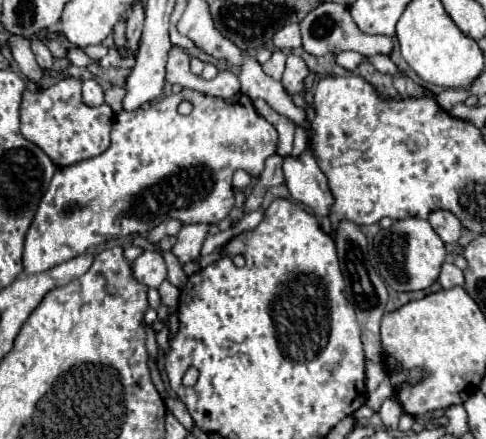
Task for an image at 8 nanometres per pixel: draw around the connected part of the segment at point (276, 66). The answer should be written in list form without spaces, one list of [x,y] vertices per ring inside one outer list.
[[[274,51],[272,59],[270,59],[268,63],[264,63],[264,65],[262,65],[264,73],[266,73],[266,75],[270,75],[272,79],[276,79],[276,81],[280,81],[280,79],[282,79],[282,73],[284,73],[286,59],[282,59],[282,57],[284,57],[284,55],[282,55],[282,51]]]

